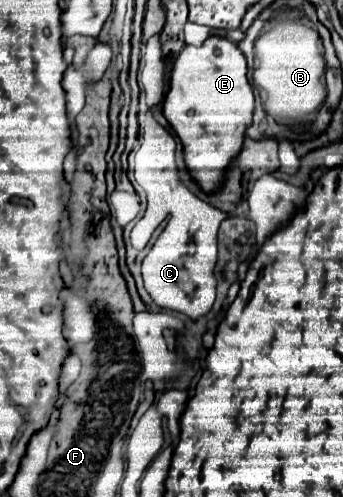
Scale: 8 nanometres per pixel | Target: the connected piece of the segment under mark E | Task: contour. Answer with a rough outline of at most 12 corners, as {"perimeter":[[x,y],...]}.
{"perimeter":[[187,44],[163,116],[217,190],[253,116],[237,44]]}

